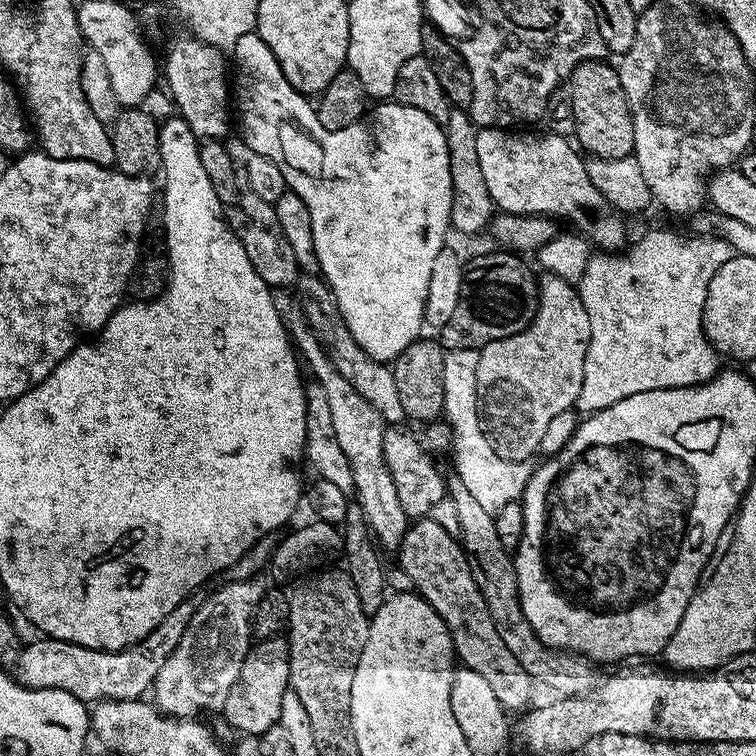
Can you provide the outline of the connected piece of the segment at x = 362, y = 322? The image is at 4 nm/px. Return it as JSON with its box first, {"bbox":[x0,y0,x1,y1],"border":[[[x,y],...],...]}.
{"bbox":[230,32,452,362],"border":[[[257,32],[242,34],[238,42],[230,50],[230,72],[234,77],[234,116],[240,119],[240,136],[249,149],[249,153],[270,158],[278,170],[282,170],[285,185],[302,202],[306,202],[306,210],[310,214],[310,226],[314,226],[314,250],[320,263],[319,275],[325,284],[331,288],[338,310],[350,326],[350,334],[354,334],[354,342],[370,354],[370,358],[385,362],[395,361],[397,356],[406,350],[421,335],[420,328],[425,327],[424,303],[426,290],[430,286],[430,270],[434,267],[434,258],[446,247],[447,236],[450,236],[450,210],[452,209],[452,183],[450,182],[450,150],[446,146],[444,128],[430,118],[430,114],[422,114],[422,110],[414,110],[414,106],[402,106],[395,102],[380,102],[376,109],[365,111],[358,122],[346,126],[342,130],[326,130],[322,122],[318,122],[313,101],[303,92],[294,90],[290,82],[282,74],[282,66],[278,66],[278,58],[262,42]]]}

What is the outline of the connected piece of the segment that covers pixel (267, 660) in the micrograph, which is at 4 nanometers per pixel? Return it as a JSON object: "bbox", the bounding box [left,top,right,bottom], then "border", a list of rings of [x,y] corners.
{"bbox":[222,635,290,736],"border":[[[283,635],[272,636],[268,640],[256,640],[252,647],[249,648],[246,658],[242,662],[242,670],[238,670],[238,678],[236,679],[236,684],[230,686],[230,692],[226,694],[226,702],[222,709],[222,717],[229,724],[230,727],[236,731],[236,734],[243,734],[245,736],[257,736],[262,734],[266,730],[277,727],[280,722],[280,715],[282,714],[282,694],[289,687],[288,679],[290,678],[290,662],[288,661],[288,641]]]}

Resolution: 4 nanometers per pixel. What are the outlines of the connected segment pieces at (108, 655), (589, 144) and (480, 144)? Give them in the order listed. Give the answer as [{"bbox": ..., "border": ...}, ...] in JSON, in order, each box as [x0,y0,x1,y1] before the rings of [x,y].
[{"bbox":[14,599,198,702],"border":[[[195,599],[182,601],[146,638],[134,642],[128,648],[117,652],[103,652],[86,646],[78,646],[74,642],[36,638],[23,645],[18,654],[18,662],[14,665],[14,679],[23,688],[57,688],[66,690],[66,694],[74,694],[74,698],[85,702],[102,700],[138,700],[151,689],[158,670],[174,654],[178,642],[182,642],[184,628],[198,607]]]},{"bbox":[566,60,634,160],"border":[[[587,60],[578,65],[566,81],[572,87],[574,140],[589,157],[598,160],[626,158],[634,153],[632,111],[622,90],[622,78],[615,67],[604,60]]]},{"bbox":[477,128,626,251],"border":[[[481,128],[477,131],[477,157],[481,164],[482,178],[486,181],[486,188],[490,192],[493,205],[503,212],[515,216],[546,216],[561,221],[568,220],[588,242],[601,251],[619,251],[625,245],[626,228],[619,213],[611,206],[609,201],[596,190],[588,172],[587,163],[580,158],[581,153],[573,143],[563,136],[551,132],[534,134],[526,130],[520,134],[518,130],[503,128]]]}]

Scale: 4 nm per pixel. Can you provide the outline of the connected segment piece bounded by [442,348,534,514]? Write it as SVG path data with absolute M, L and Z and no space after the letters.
M450 348L445 351L444 361L442 362L442 386L444 387L442 416L445 421L448 419L448 428L452 431L452 460L456 463L455 476L462 478L466 490L470 490L474 502L478 502L478 506L482 506L482 510L494 514L498 510L502 510L502 506L523 497L526 486L532 477L534 464L531 459L503 460L496 453L496 447L492 445L485 425L482 423L482 413L476 398L476 375L478 374L479 357L480 353L475 348Z

